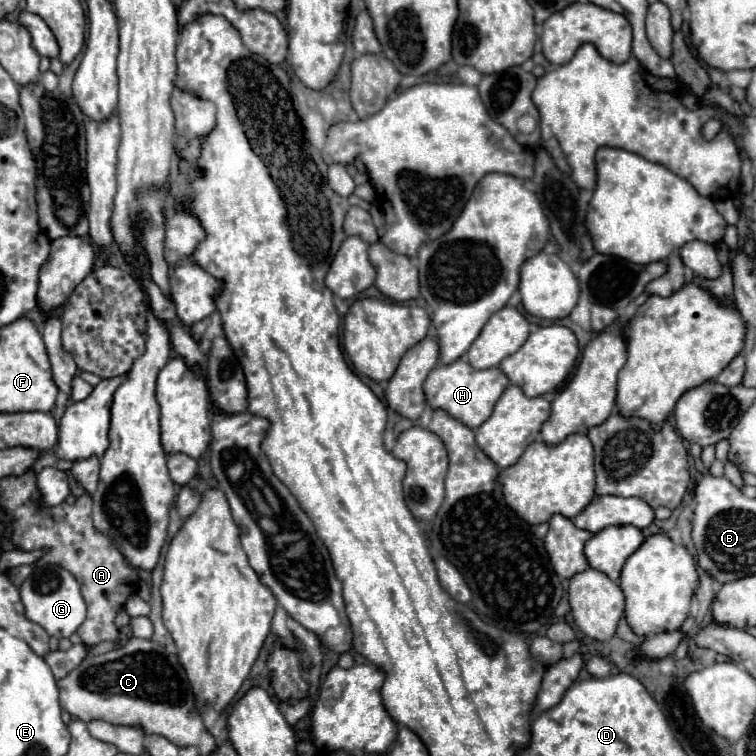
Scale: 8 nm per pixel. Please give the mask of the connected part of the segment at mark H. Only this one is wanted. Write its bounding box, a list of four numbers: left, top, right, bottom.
[426,358,508,430]

